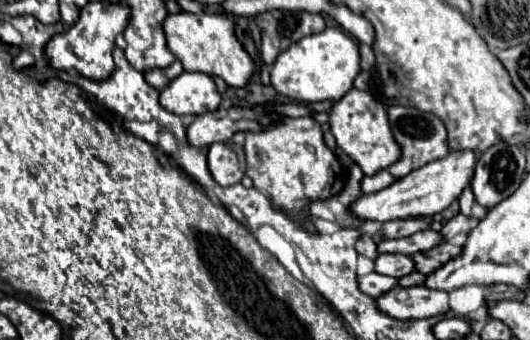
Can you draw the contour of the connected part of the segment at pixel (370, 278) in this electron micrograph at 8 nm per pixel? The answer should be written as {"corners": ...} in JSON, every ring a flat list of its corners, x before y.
{"corners":[[370,273,370,275,364,275,364,277,358,277,358,281,362,285,362,291,370,293,370,297,374,297,374,299,378,299,380,295,398,287,396,277,386,277,386,275,380,275,380,273]]}

